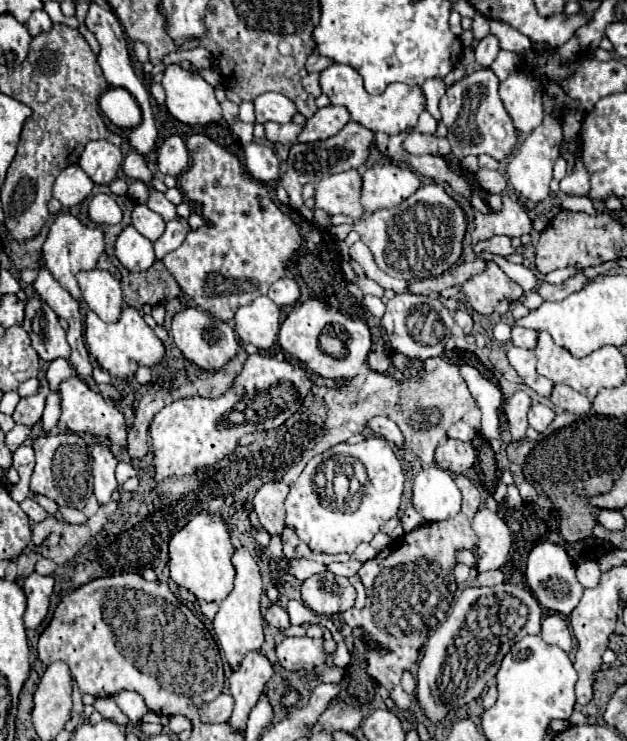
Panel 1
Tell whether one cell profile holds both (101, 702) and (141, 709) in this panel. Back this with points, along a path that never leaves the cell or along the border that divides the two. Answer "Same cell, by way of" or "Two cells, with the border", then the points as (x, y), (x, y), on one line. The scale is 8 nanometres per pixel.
Two cells, with the border (114, 696), (116, 705), (120, 708), (120, 711), (122, 711), (122, 713), (124, 713), (124, 715), (127, 717), (128, 723)

